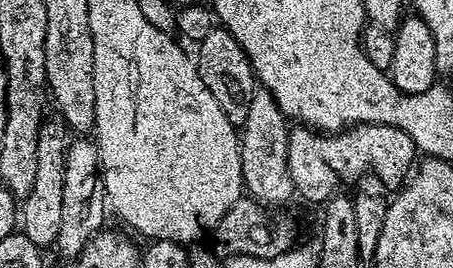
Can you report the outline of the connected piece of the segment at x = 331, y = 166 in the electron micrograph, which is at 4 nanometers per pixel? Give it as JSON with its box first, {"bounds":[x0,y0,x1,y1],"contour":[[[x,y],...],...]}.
{"bounds":[287,122,417,203],"contour":[[[362,122],[359,126],[353,126],[338,132],[320,132],[312,127],[299,124],[289,133],[289,156],[287,157],[289,172],[291,173],[291,179],[295,181],[298,197],[300,199],[303,197],[307,202],[326,203],[328,198],[335,197],[337,191],[343,188],[346,182],[355,184],[358,183],[360,178],[370,174],[381,179],[388,191],[398,191],[408,181],[416,162],[417,151],[413,140],[401,128],[396,126]]]}

